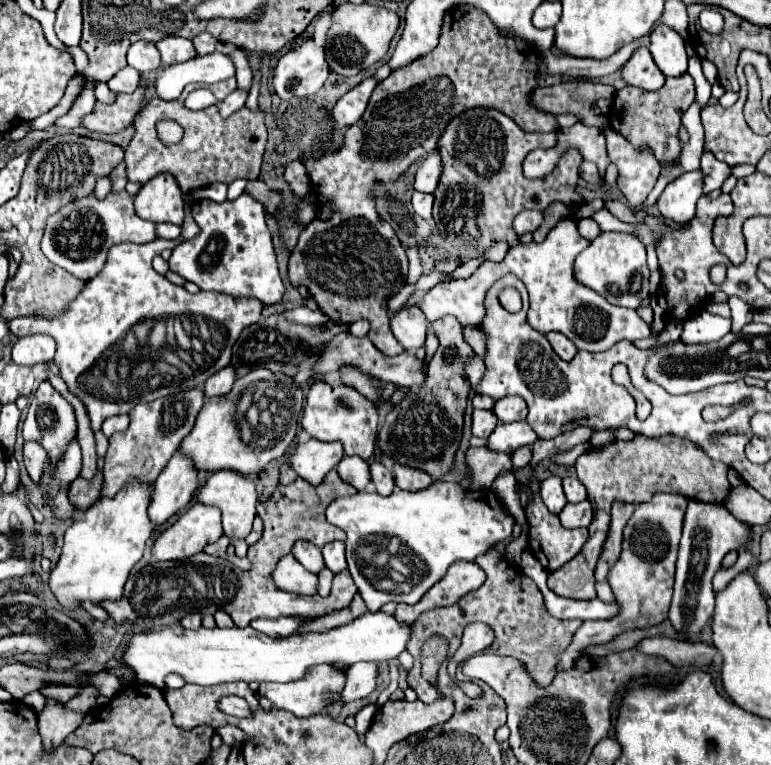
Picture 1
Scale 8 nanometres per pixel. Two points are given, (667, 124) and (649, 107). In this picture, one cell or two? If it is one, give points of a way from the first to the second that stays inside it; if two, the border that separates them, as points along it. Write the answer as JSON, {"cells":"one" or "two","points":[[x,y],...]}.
{"cells":"one","points":[[653,118]]}

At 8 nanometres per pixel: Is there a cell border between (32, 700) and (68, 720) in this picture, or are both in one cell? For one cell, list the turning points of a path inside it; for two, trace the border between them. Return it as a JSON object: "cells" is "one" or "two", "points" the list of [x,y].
{"cells":"two","points":[[37,714],[43,711],[45,704],[48,704],[48,701],[50,699]]}

